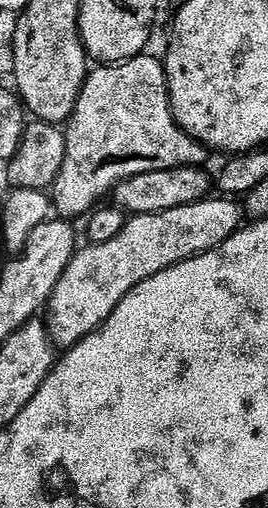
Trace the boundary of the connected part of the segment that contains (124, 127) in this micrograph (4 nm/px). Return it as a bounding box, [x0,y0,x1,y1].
[53,54,209,218]

